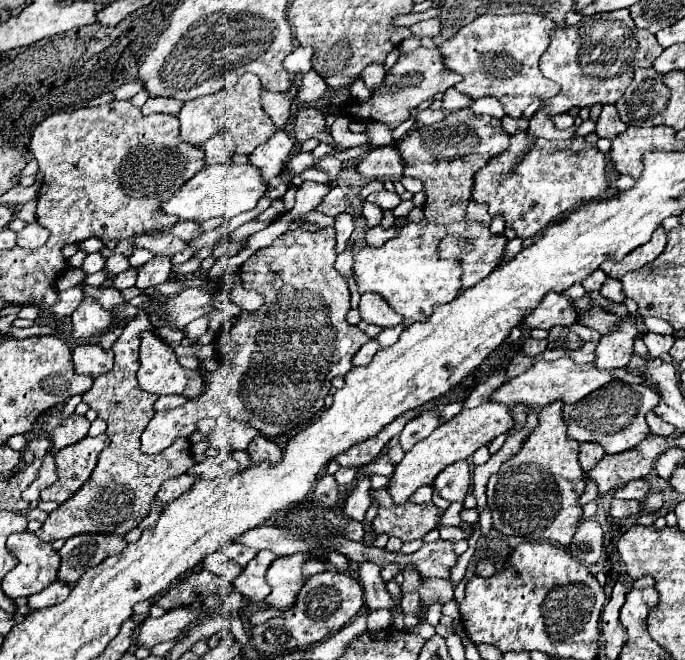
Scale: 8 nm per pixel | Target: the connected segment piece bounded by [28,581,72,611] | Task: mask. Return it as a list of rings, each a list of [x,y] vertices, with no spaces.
[[[56,581],[52,583],[48,589],[28,597],[28,605],[36,611],[36,609],[42,609],[42,607],[50,607],[50,605],[58,605],[62,603],[68,595],[70,595],[72,587],[70,585],[64,585],[64,581]]]

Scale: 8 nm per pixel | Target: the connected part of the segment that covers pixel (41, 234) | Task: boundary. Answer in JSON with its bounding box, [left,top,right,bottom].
[18,223,48,249]

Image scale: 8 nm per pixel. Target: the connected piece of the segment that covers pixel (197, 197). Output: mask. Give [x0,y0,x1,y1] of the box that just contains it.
[162,161,266,221]

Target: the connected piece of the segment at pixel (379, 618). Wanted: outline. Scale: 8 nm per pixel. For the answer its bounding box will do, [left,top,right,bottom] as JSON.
[368,609,392,631]

